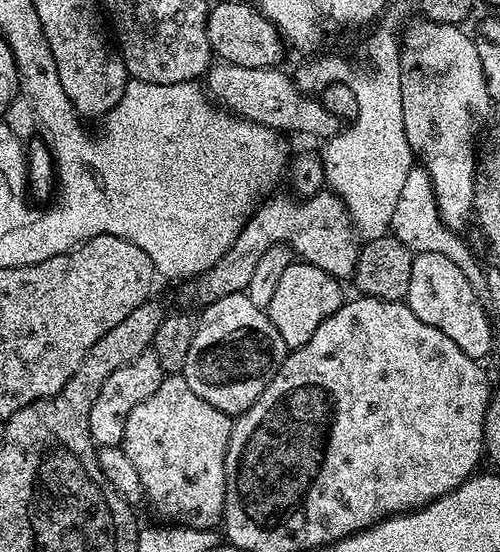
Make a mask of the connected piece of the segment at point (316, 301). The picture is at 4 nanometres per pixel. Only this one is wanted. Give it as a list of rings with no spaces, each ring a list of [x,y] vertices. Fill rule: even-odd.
[[[292,262],[282,269],[281,276],[269,295],[269,307],[267,306],[271,325],[279,329],[279,337],[283,337],[286,348],[289,349],[307,345],[307,341],[311,341],[311,336],[315,334],[315,329],[319,329],[319,325],[323,325],[331,313],[338,311],[343,302],[342,280],[310,263]]]

